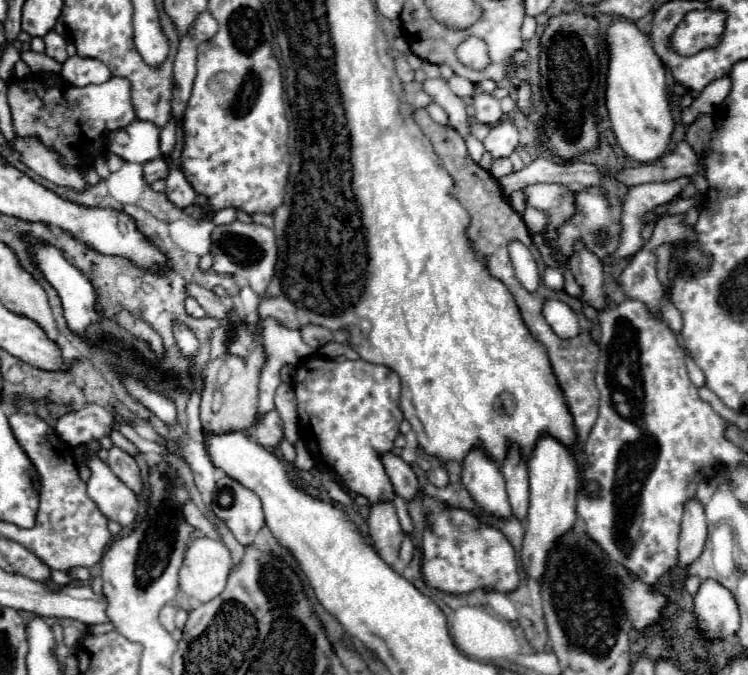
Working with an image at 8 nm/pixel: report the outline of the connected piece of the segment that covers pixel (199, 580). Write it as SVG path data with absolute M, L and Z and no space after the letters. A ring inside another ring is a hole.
M201 536L193 540L185 552L183 568L179 570L179 588L195 602L209 602L223 592L231 566L233 566L233 560L231 560L227 546L221 540Z

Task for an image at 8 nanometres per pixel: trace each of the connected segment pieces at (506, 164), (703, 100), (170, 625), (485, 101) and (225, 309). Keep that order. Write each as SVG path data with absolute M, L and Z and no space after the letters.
M499 158L491 164L491 170L489 170L495 178L501 178L503 174L511 174L513 172L513 164L509 158Z
M729 76L711 82L711 84L701 92L701 96L693 100L693 104L691 104L689 108L683 108L683 112L681 112L681 122L683 122L685 126L689 126L689 124L693 124L699 116L703 116L703 114L713 114L713 110L725 100L725 96L729 94L729 90L731 90L731 80L729 80Z
M165 604L159 612L159 622L167 632L175 630L175 612L177 612L177 608L173 604Z
M475 86L475 96L473 96L473 106L475 106L475 120L477 122L483 122L483 124L489 124L489 126L495 126L499 124L503 112L499 108L499 100L493 98L491 94L479 90Z
M189 284L187 290L205 308L207 316L211 316L215 320L225 320L233 312L233 300L229 296L217 296L215 292L211 292L203 286L197 286L197 284Z

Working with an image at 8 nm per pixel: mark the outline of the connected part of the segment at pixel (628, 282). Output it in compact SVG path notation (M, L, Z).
M639 250L619 276L619 288L629 300L639 300L649 312L659 314L665 290L657 280L657 256L649 250Z

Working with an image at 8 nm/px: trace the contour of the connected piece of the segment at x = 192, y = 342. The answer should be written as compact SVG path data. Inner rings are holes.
M175 322L173 332L175 332L175 340L177 340L181 352L191 358L197 352L197 346L199 346L197 344L197 338L193 336L193 332L185 324L179 324L179 322Z

